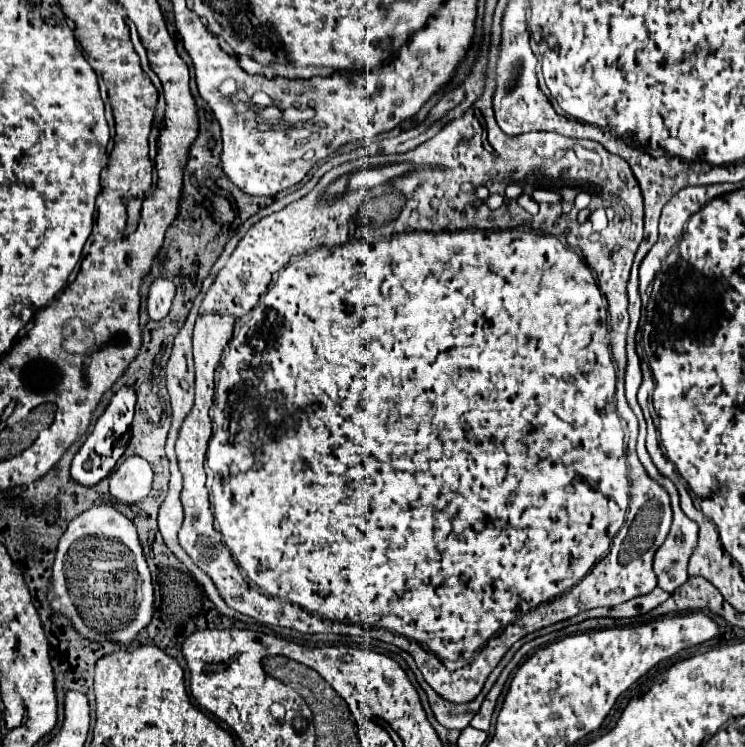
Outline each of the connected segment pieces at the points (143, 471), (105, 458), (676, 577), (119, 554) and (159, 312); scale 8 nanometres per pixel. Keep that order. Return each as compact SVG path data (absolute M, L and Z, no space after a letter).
M129 456L111 476L111 496L123 504L135 504L151 492L153 470L147 460L139 456Z
M121 388L109 402L107 410L99 416L95 422L93 432L87 436L85 444L79 448L79 452L73 458L71 464L71 478L85 488L91 488L99 484L103 478L111 474L115 468L117 460L123 456L127 444L129 444L129 434L131 434L131 420L133 420L133 408L135 408L135 392L133 388Z
M671 490L671 506L673 506L673 524L667 540L655 554L653 570L657 576L657 586L665 592L673 592L679 588L689 576L687 576L687 562L691 556L691 550L697 542L697 524L689 520L681 506L679 506L679 494L677 490Z
M93 506L73 518L59 540L55 562L51 568L51 578L47 586L47 602L55 614L71 620L73 630L91 642L105 644L131 644L141 630L149 626L155 614L155 590L151 580L151 570L147 566L141 542L137 538L135 526L113 506Z
M159 278L153 282L147 298L147 312L151 320L161 320L169 314L171 300L175 296L175 284L171 280Z

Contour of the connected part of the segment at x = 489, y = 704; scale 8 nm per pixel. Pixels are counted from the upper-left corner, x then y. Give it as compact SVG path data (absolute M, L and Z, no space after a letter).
M501 676L497 682L495 682L495 686L491 688L491 692L487 694L487 698L485 698L485 702L481 704L481 710L475 714L475 718L471 720L471 726L473 728L479 728L479 730L489 730L489 726L491 726L491 716L493 716L493 710L495 710L495 704L497 704L497 698L499 698L499 694L501 694L501 690L503 690L503 684L505 684L505 680L507 680L507 676Z

